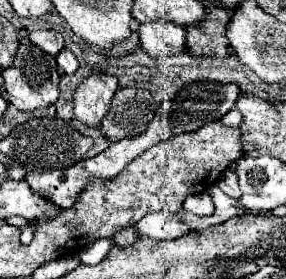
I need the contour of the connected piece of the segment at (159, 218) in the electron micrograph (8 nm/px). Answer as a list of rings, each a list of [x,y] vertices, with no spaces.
[[[155,212],[145,215],[141,221],[135,223],[139,237],[149,237],[153,241],[171,241],[175,237],[189,235],[190,227],[174,214]]]

